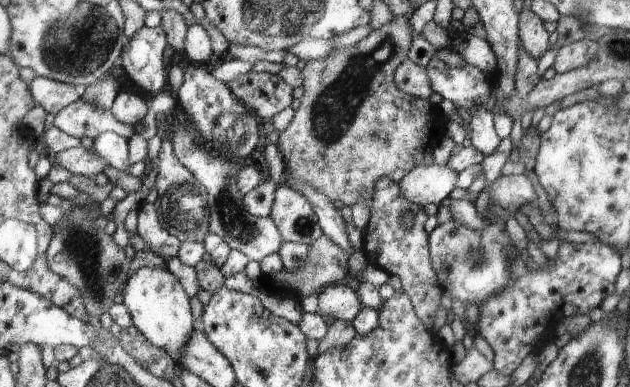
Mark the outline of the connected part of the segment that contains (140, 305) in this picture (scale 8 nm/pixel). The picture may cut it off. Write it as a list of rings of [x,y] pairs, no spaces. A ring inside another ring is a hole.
[[[164,266],[143,267],[134,272],[126,282],[124,301],[130,311],[133,325],[150,344],[165,350],[180,366],[184,346],[189,342],[193,330],[198,326],[190,310],[190,297],[178,279]]]

